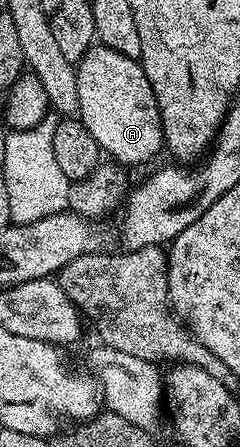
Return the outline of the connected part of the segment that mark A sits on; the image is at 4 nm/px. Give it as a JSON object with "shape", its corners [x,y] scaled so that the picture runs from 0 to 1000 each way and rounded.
{"shape":[[[396,98],[317,141],[325,266],[446,347],[513,367],[596,367],[683,329],[671,257],[629,183],[583,136]]]}

